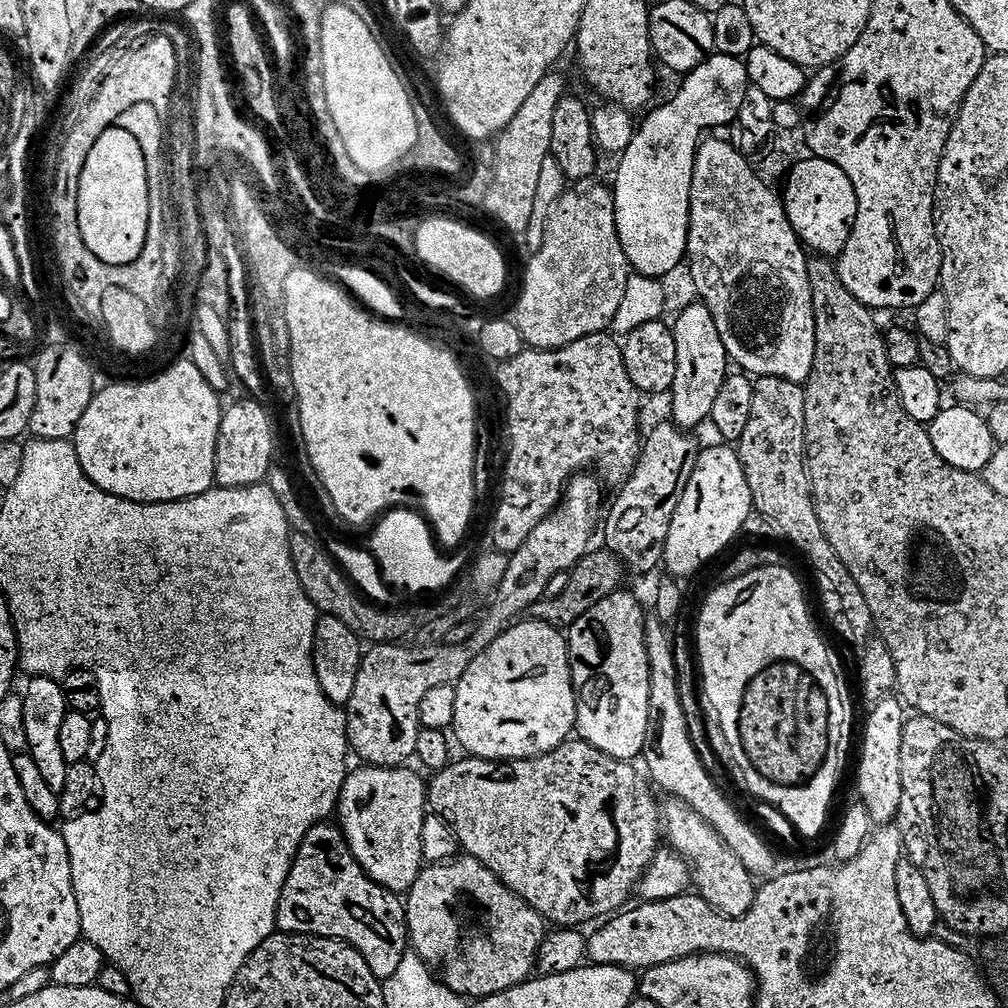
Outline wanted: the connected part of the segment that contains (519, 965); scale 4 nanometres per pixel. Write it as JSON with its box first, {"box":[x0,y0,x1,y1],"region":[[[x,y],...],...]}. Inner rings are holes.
{"box":[406,854,546,998],"region":[[[464,854],[464,864],[455,864],[453,859],[449,860],[449,863],[452,868],[444,868],[440,863],[436,863],[436,872],[429,872],[424,868],[417,878],[420,888],[411,888],[407,893],[407,897],[412,900],[412,922],[406,926],[406,932],[412,935],[411,951],[416,952],[425,961],[443,987],[450,987],[448,978],[452,966],[456,966],[458,970],[462,968],[462,976],[478,966],[480,998],[519,988],[533,975],[537,967],[540,944],[546,935],[545,918],[530,904],[524,908],[527,904],[524,900],[516,904],[516,900],[512,900],[512,889],[503,880],[496,884],[501,877],[498,875],[492,880],[497,873],[494,871],[488,876],[492,869],[484,872],[488,865],[476,857]]]}

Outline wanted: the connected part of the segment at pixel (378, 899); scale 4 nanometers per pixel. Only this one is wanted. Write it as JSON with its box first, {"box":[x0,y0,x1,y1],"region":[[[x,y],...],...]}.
{"box":[276,822,406,982],"region":[[[321,822],[304,835],[294,852],[292,867],[276,901],[276,927],[284,934],[329,936],[344,940],[370,966],[381,982],[395,977],[406,944],[392,940],[389,893],[375,884],[356,861],[344,833],[335,823]]]}

